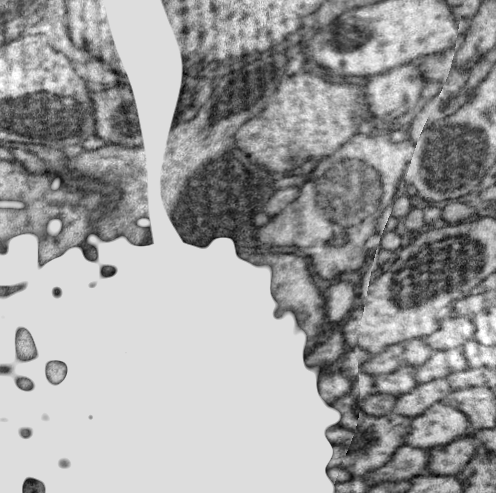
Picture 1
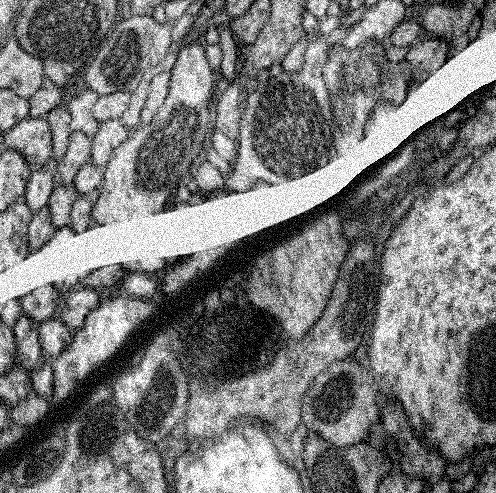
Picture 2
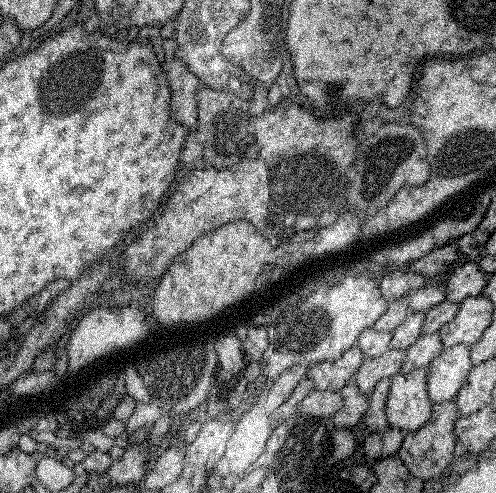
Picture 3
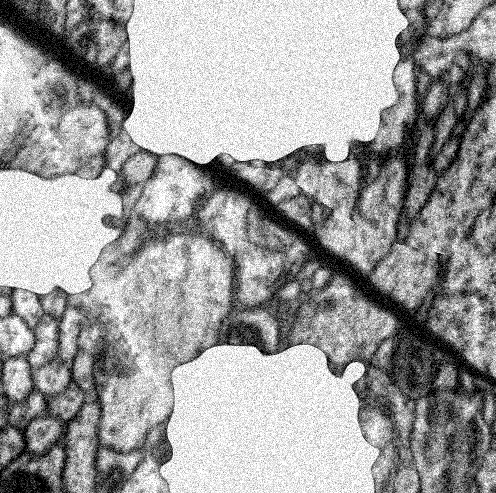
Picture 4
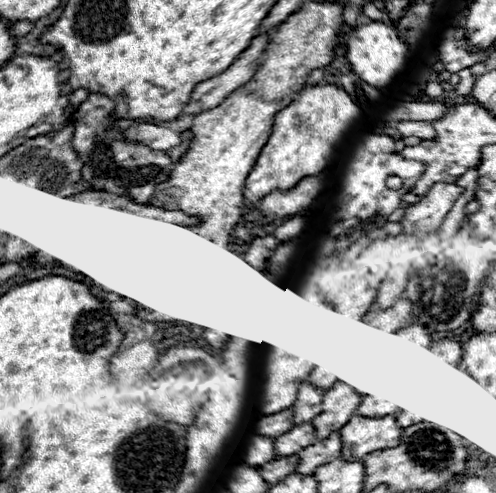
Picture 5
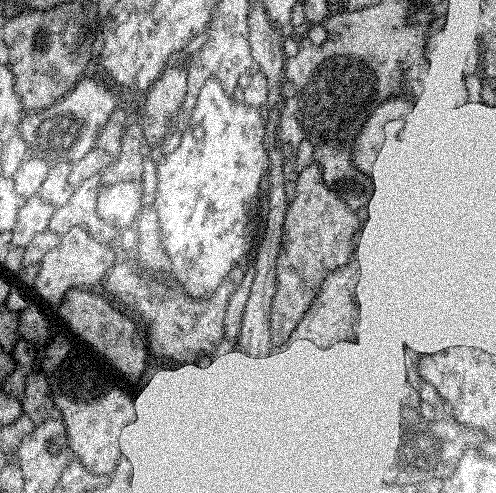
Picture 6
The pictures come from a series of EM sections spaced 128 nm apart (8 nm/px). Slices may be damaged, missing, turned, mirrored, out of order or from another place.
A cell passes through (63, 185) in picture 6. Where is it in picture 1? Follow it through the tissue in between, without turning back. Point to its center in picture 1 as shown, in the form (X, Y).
(477, 355)

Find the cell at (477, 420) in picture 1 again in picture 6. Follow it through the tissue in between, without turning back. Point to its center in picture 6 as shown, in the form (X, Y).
(0, 215)

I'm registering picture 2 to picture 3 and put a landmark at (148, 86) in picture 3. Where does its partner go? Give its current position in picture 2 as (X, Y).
(433, 391)

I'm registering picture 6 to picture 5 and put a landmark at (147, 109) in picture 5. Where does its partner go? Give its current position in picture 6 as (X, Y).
(435, 401)

